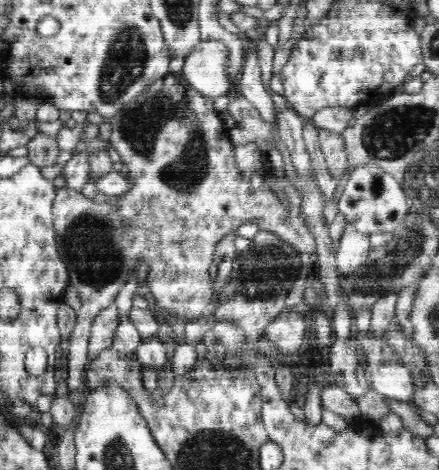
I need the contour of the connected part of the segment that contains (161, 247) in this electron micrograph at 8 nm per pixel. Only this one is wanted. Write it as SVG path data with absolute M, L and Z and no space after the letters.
M168 72L164 76L153 80L143 91L141 91L140 96L132 99L129 103L125 104L123 109L120 109L111 119L111 137L109 141L111 142L111 148L115 149L118 153L119 159L127 166L127 172L125 174L130 175L132 181L134 181L134 186L126 195L120 195L111 197L109 201L103 204L97 204L94 200L85 198L80 191L61 191L59 190L55 194L53 203L53 216L54 216L54 229L56 232L55 242L58 245L59 257L66 261L67 270L69 273L69 284L74 287L81 298L82 306L77 310L77 318L74 331L72 332L71 338L68 341L68 356L67 356L67 373L66 383L68 383L68 397L74 392L80 392L84 386L84 378L86 378L86 368L87 368L87 355L89 348L89 339L91 336L91 324L92 321L102 312L103 308L111 305L118 290L128 281L131 273L135 270L135 265L137 270L139 270L140 265L144 262L150 267L147 277L147 288L152 292L157 304L154 306L156 314L158 314L158 319L160 321L166 321L165 315L167 313L174 313L178 318L182 318L184 322L196 321L202 316L207 316L210 314L209 306L211 302L214 302L215 288L212 278L210 278L210 266L213 263L213 257L215 256L216 246L219 245L221 241L224 240L228 235L236 232L237 229L246 222L252 222L258 225L260 230L271 231L273 234L282 238L285 242L291 244L296 251L300 251L302 254L308 253L309 257L315 256L317 252L317 245L314 236L310 233L308 226L305 224L304 219L297 215L293 210L286 212L286 208L282 206L282 198L278 198L274 192L270 190L254 190L250 188L250 182L246 182L236 166L236 158L234 158L234 144L230 137L229 129L226 128L224 120L220 118L220 114L214 110L214 104L210 97L204 94L200 94L199 91L191 85L186 79L186 76L182 73L171 73Z

